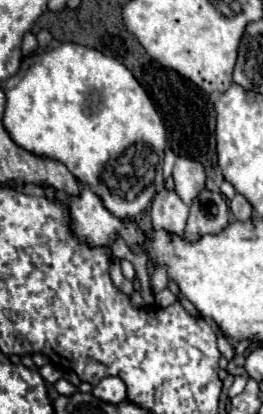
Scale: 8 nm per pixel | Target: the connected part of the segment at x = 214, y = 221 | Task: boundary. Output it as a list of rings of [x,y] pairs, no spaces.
[[[203,190],[191,204],[185,240],[199,240],[199,236],[221,232],[229,224],[229,206],[219,192]]]

